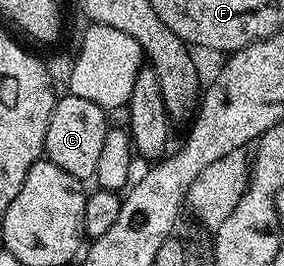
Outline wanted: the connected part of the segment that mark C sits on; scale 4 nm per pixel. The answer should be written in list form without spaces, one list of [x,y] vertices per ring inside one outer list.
[[[68,94],[62,95],[53,106],[51,122],[47,122],[47,138],[45,139],[45,156],[59,170],[67,170],[67,174],[82,182],[92,181],[95,177],[95,166],[99,162],[99,153],[103,150],[103,138],[107,131],[105,124],[106,109],[100,108],[87,98],[79,98]]]

